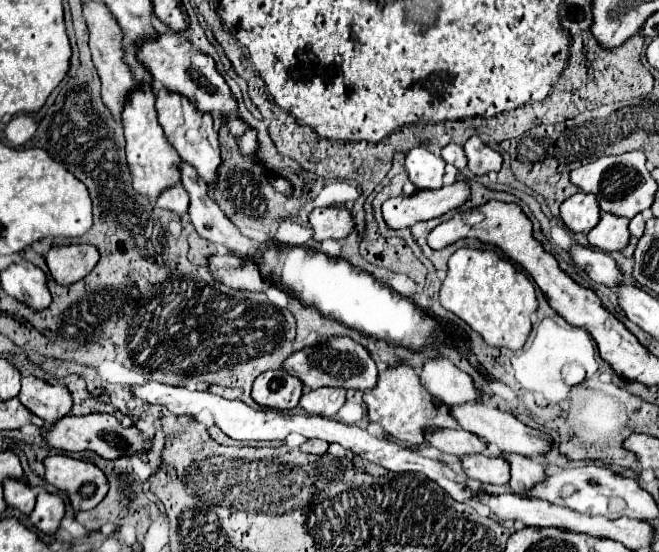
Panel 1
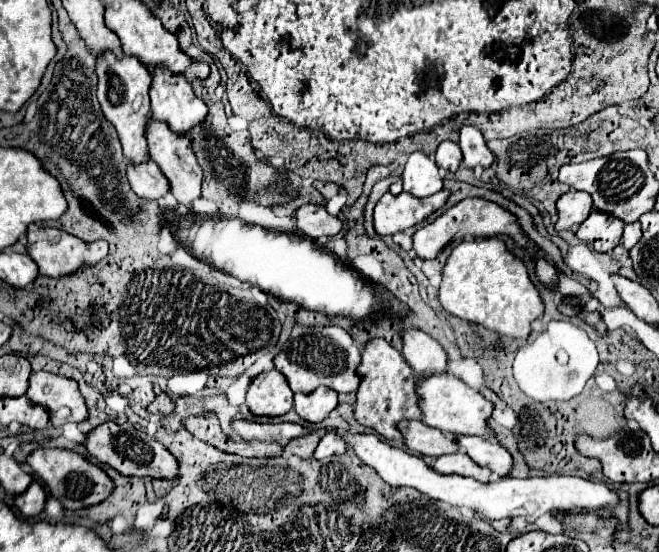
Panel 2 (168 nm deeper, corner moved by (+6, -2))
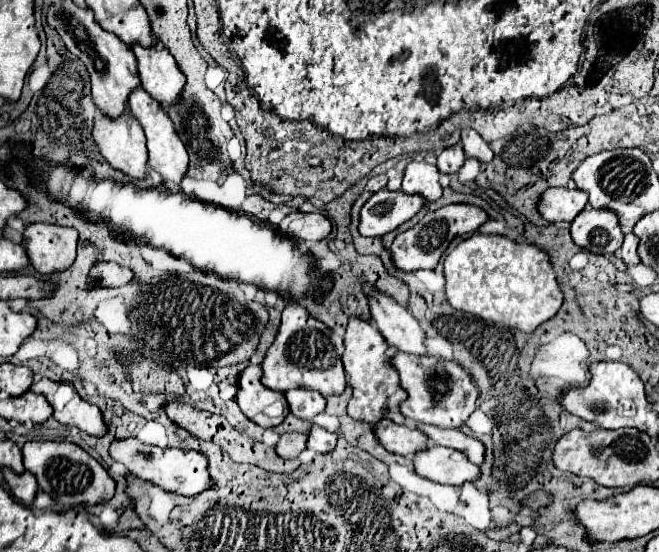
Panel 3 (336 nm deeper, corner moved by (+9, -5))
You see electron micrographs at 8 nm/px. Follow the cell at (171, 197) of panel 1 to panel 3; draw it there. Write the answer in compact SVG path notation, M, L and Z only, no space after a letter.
M98 110L96 118L94 118L92 138L98 144L98 150L102 152L102 156L106 158L106 162L110 166L114 166L116 170L120 170L132 178L144 178L146 176L146 170L148 170L146 138L144 138L144 132L142 132L142 126L138 124L138 120L134 120L134 116L130 116L130 110L126 110L120 118L110 118Z

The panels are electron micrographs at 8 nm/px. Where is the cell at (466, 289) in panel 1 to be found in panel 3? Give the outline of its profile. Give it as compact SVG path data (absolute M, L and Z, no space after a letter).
M474 232L446 256L444 274L452 308L522 332L534 332L542 322L554 318L564 302L550 254L536 244L520 244L506 236Z

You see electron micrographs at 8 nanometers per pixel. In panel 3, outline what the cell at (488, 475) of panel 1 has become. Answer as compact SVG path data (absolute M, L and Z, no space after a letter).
M428 446L426 450L416 452L414 470L426 480L452 486L476 480L480 476L480 468L470 464L462 452L444 446Z

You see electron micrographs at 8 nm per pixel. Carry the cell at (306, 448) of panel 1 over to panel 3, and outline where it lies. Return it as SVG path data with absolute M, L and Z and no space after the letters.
M286 432L280 436L276 444L276 454L280 458L298 458L300 452L306 448L306 436L300 432Z

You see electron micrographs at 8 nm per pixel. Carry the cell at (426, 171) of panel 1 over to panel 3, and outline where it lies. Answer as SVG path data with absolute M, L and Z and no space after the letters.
M412 160L406 166L402 192L406 194L420 194L428 202L436 202L442 196L440 186L440 172L434 164L428 164L424 160Z

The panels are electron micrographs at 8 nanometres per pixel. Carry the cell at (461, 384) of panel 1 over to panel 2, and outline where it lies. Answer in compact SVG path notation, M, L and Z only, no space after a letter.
M409 329L401 333L403 337L403 357L411 365L417 379L431 377L431 373L447 371L447 353L443 347L419 329Z

